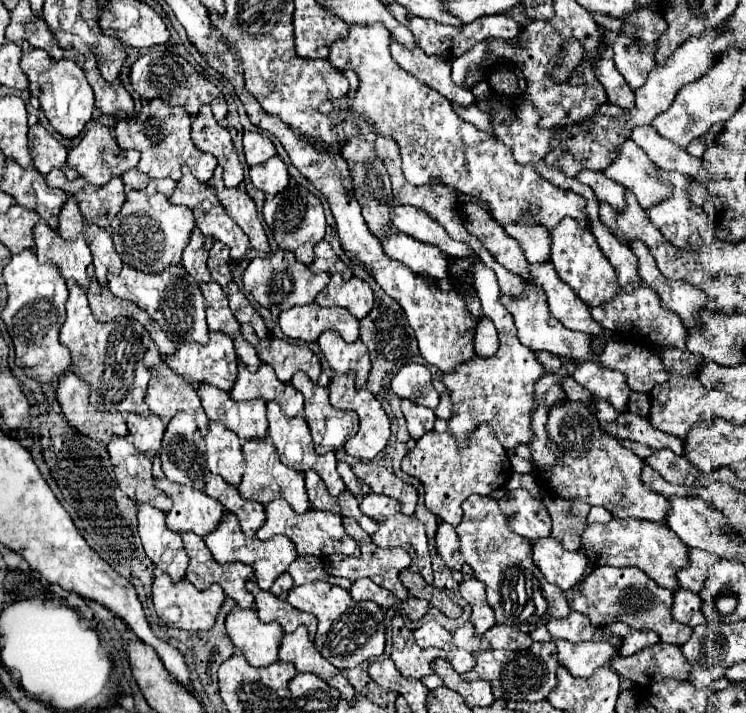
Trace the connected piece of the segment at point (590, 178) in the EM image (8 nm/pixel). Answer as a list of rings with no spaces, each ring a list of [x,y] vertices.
[[[581,171],[577,175],[577,179],[585,185],[589,185],[595,193],[595,197],[601,201],[601,203],[609,203],[617,213],[625,211],[625,191],[623,187],[611,183],[611,179],[607,179],[603,173],[597,173],[597,171]]]

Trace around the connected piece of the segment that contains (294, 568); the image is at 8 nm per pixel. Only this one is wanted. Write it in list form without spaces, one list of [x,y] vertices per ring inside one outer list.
[[[299,555],[295,559],[295,563],[291,563],[289,567],[289,575],[293,577],[295,585],[305,585],[311,581],[327,581],[331,585],[337,585],[341,589],[351,589],[351,581],[343,579],[343,577],[331,577],[323,571],[323,565],[319,559],[315,559],[313,555]]]

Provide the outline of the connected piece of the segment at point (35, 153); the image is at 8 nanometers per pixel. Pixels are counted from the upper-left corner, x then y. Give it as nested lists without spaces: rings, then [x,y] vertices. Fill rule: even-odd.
[[[39,123],[29,127],[29,151],[35,169],[47,175],[51,169],[61,169],[67,179],[75,179],[75,169],[67,169],[67,149]]]

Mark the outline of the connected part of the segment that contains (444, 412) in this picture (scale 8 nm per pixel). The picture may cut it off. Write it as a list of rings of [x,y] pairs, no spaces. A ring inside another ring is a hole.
[[[435,381],[433,385],[435,385],[435,389],[437,389],[439,397],[441,397],[441,401],[439,401],[437,409],[435,409],[435,415],[439,419],[449,419],[451,417],[451,399],[447,395],[447,389],[443,389],[443,381]]]

